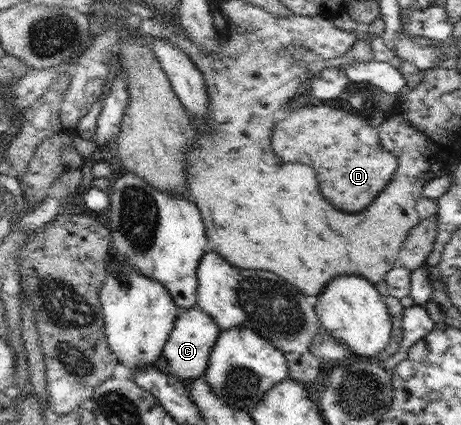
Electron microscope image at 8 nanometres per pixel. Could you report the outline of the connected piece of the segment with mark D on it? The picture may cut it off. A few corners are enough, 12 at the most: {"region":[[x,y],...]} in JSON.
{"region":[[325,105],[274,123],[284,163],[306,155],[322,195],[362,211],[396,159],[362,117]]}

